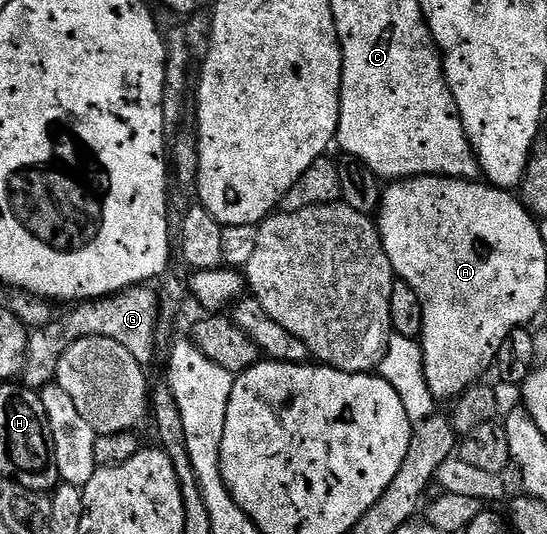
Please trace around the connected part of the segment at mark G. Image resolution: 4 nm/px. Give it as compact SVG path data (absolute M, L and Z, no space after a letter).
M139 285L137 287L127 287L125 291L120 291L116 295L107 295L105 299L96 299L93 301L82 301L77 304L66 316L55 318L44 327L30 331L30 340L28 341L28 353L26 354L26 364L22 370L20 379L25 386L31 389L41 389L51 386L58 377L58 362L65 351L72 346L78 339L90 337L108 337L112 341L120 341L132 357L143 365L149 365L154 359L154 346L158 343L158 307L160 311L160 295L157 290L153 291L153 286Z

